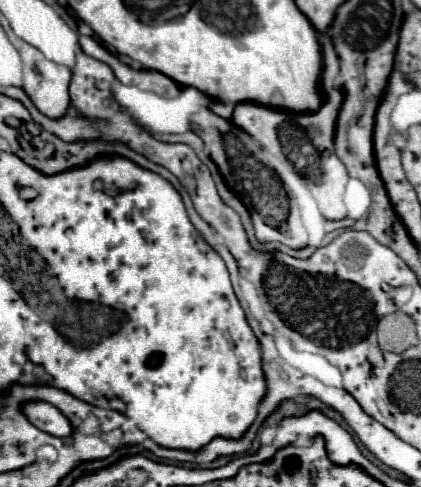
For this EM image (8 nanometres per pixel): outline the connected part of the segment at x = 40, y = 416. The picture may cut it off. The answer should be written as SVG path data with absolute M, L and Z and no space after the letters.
M45 402L29 404L29 408L25 408L25 412L29 412L29 420L37 428L41 428L41 430L53 434L53 436L65 438L65 436L73 434L71 422L55 406L51 406L51 404L45 404Z

